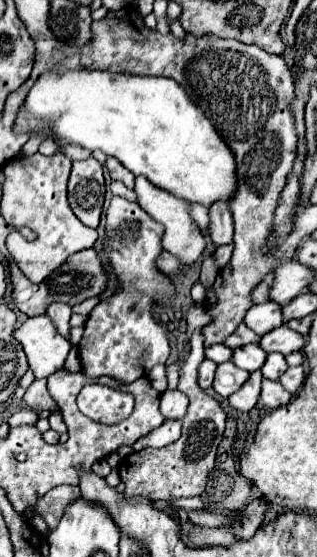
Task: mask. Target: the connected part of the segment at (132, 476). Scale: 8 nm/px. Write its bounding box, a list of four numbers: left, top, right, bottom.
[119,329,225,501]

